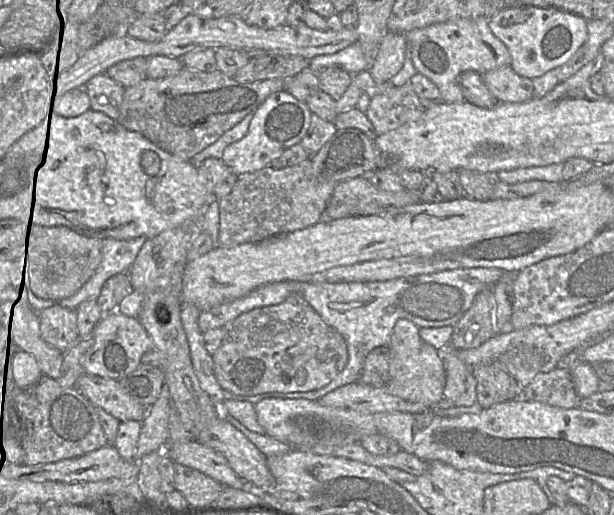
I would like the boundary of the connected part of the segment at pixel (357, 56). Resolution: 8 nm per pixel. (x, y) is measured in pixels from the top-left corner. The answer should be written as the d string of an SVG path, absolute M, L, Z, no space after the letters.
M356 41L336 53L311 58L308 69L318 73L328 67L340 67L352 76L357 72L368 70L368 61L361 45Z

